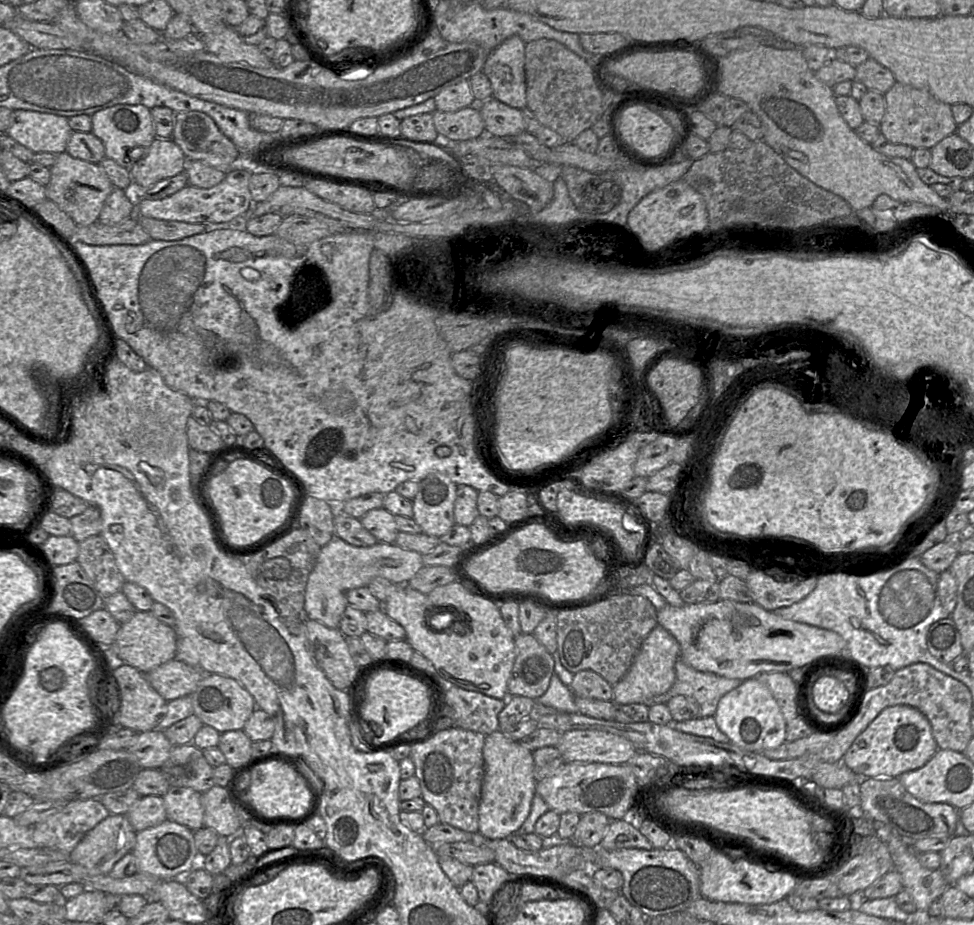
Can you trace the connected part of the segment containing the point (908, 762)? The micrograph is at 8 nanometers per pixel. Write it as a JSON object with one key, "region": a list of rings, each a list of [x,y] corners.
{"region":[[[895,705],[883,709],[853,741],[842,762],[862,778],[897,778],[900,774],[922,767],[938,750],[927,717],[909,705]]]}

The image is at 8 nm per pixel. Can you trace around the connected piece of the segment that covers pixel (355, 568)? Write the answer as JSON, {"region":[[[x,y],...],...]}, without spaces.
{"region":[[[334,536],[321,547],[308,576],[305,588],[304,617],[316,620],[328,628],[338,629],[345,608],[347,591],[366,587],[375,577],[383,577],[396,585],[406,584],[423,567],[422,555],[383,542],[368,547],[356,547]]]}

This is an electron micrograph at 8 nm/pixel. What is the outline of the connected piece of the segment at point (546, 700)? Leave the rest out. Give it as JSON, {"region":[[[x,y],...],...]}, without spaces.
{"region":[[[557,651],[552,656],[554,658],[554,674],[547,691],[535,701],[553,707],[558,712],[580,713],[575,704],[575,695],[570,689],[574,674],[562,665]]]}

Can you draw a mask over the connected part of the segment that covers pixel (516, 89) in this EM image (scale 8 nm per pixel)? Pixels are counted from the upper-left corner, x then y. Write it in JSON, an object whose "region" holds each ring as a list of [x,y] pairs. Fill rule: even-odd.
{"region":[[[513,35],[489,52],[482,72],[489,78],[492,97],[519,110],[527,106],[525,45]]]}

